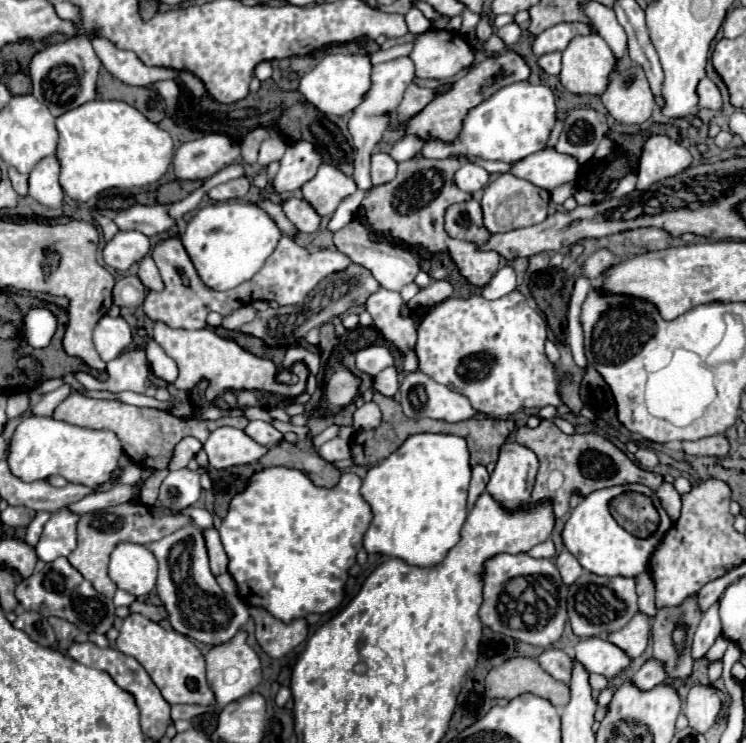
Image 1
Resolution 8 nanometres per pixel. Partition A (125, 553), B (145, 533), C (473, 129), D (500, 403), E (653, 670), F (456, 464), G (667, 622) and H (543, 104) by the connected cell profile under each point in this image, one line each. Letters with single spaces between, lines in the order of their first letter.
A
B
C H
D
E
F
G

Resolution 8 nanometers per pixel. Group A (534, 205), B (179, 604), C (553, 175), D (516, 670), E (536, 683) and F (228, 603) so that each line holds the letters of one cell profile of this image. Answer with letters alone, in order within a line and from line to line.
A
B F
C
D E

